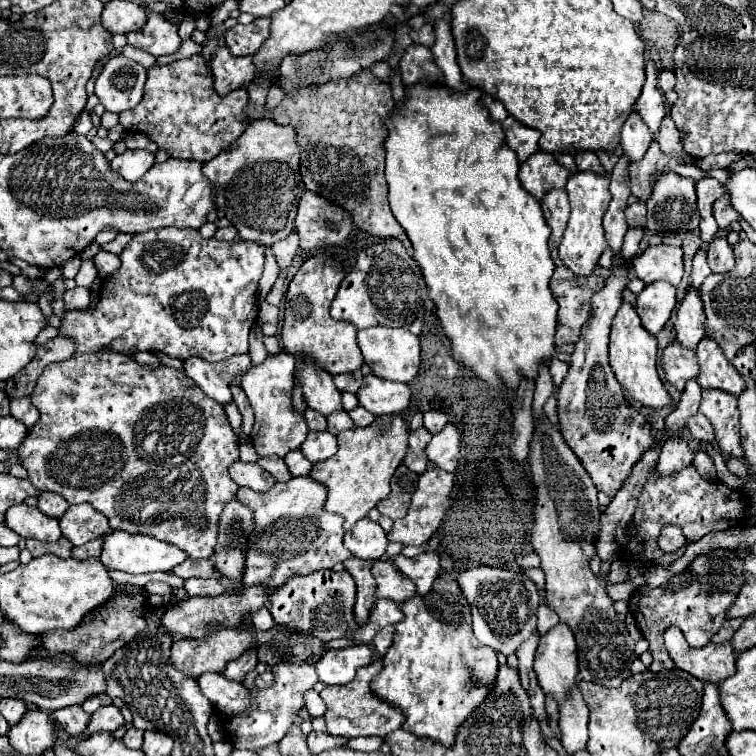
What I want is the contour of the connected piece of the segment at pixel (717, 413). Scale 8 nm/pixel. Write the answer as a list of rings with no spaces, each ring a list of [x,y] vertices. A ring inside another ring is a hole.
[[[702,390],[700,412],[712,422],[720,450],[740,458],[740,412],[736,410],[736,402],[738,398],[724,394],[724,390]]]

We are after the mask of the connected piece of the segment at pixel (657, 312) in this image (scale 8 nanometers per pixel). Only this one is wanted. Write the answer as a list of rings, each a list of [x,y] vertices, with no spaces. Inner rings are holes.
[[[668,282],[648,284],[636,300],[636,312],[650,334],[658,334],[676,306],[676,288]]]

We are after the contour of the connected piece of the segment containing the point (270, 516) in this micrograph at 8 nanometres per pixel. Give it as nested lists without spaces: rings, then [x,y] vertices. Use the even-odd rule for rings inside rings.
[[[310,476],[292,478],[288,482],[274,484],[268,492],[252,492],[250,488],[238,490],[238,502],[246,504],[254,514],[254,532],[248,538],[246,566],[242,586],[264,584],[278,588],[294,576],[306,576],[316,570],[334,568],[338,562],[346,562],[352,554],[342,544],[342,516],[322,510],[326,500],[326,488]]]

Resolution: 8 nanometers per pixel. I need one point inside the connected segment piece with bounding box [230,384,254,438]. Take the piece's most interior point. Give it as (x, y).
(240, 398)

